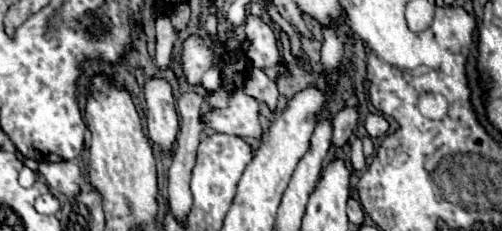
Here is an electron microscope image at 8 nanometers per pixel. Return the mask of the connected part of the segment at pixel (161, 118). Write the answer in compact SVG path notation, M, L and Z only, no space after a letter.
M158 76L148 78L144 82L144 98L148 106L148 134L162 150L170 150L180 130L170 82Z

